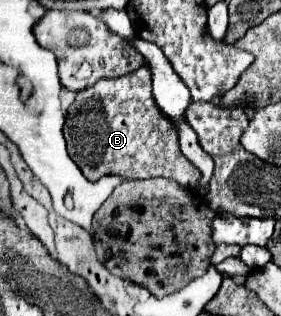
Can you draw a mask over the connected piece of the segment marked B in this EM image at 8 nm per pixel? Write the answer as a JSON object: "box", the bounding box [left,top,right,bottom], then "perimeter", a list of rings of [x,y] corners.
{"box":[64,66,200,188],"perimeter":[[[142,66],[140,70],[114,80],[98,80],[94,86],[76,92],[74,102],[68,108],[68,118],[64,122],[64,138],[68,146],[70,158],[82,170],[88,180],[98,180],[108,174],[116,174],[120,178],[170,178],[186,188],[196,188],[200,178],[200,170],[184,158],[178,146],[178,134],[174,126],[160,114],[152,98],[152,78],[150,68]]]}

